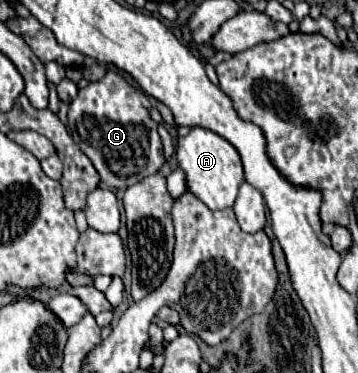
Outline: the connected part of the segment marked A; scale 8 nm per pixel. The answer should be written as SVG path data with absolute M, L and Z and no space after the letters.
M193 127L187 137L179 137L177 159L179 167L187 175L187 189L209 209L225 209L235 203L237 191L245 181L245 173L237 149L227 139L205 127Z

